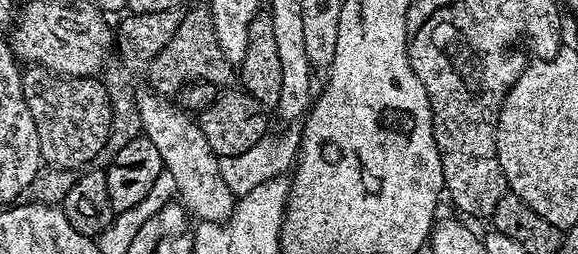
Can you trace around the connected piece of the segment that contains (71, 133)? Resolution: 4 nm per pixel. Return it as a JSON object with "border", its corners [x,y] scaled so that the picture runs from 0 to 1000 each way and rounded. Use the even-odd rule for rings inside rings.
{"border":[[[48,264],[36,283],[36,327],[45,409],[52,421],[66,516],[71,638],[92,665],[133,673],[157,654],[183,563],[192,500],[190,374],[178,315],[164,299],[92,295],[81,272]]]}

